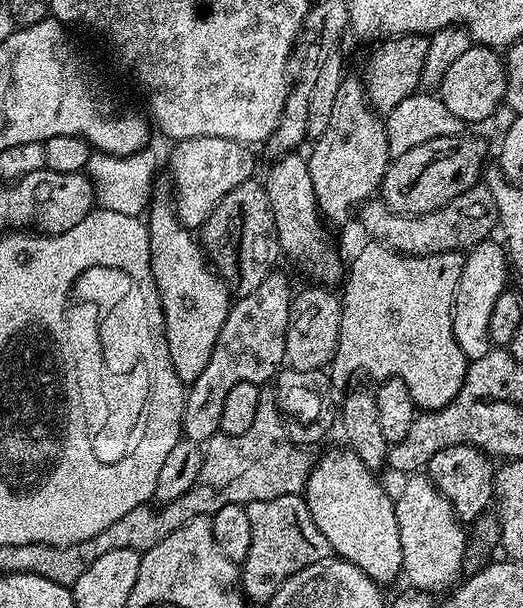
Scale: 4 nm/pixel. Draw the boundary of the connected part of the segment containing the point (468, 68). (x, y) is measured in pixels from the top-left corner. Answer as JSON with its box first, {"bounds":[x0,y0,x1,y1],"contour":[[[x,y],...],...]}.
{"bounds":[437,45,507,125],"contour":[[[472,45],[449,65],[449,73],[437,89],[441,102],[449,108],[449,113],[464,125],[483,123],[495,110],[504,106],[507,97],[507,65],[504,56],[496,48]]]}

